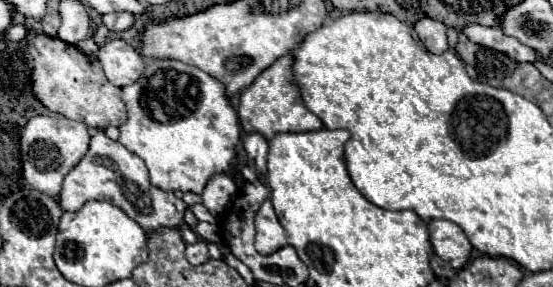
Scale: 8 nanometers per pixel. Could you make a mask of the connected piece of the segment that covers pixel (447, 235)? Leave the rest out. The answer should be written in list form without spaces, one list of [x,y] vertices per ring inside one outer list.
[[[433,220],[429,224],[431,244],[435,248],[435,254],[443,260],[447,260],[455,270],[461,270],[467,260],[471,258],[473,246],[467,240],[465,232],[449,220]]]

